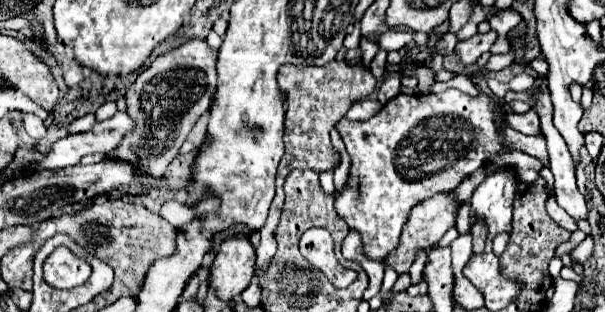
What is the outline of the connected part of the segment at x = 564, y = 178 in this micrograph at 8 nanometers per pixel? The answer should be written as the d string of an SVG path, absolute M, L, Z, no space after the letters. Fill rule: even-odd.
M545 84L539 88L535 112L539 114L541 120L541 130L547 140L547 150L549 150L549 168L555 176L555 194L557 202L561 208L567 210L569 216L577 218L587 218L587 208L585 208L585 198L577 190L575 184L575 162L569 154L569 148L565 146L565 140L557 132L557 128L551 122L553 116L553 104L549 98L549 90Z

